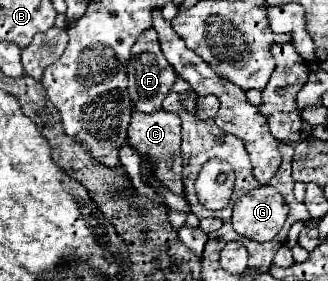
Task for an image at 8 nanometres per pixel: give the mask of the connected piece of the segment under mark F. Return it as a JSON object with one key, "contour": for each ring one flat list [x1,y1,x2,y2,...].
{"contour":[[154,28,144,30,138,40,132,46,132,54,128,60,128,94,132,98,132,104,136,110,152,114,156,110,162,108,162,100,170,94,170,88,176,80,176,72,174,68,168,64,168,60,164,58,160,44,158,44,158,34]]}

